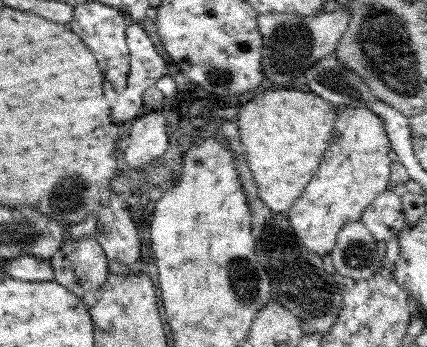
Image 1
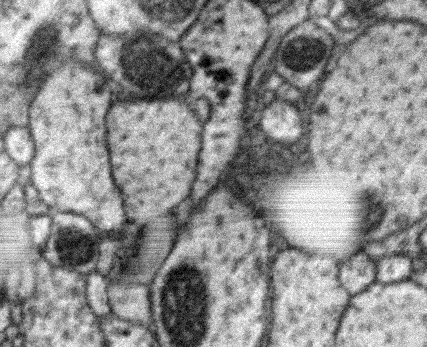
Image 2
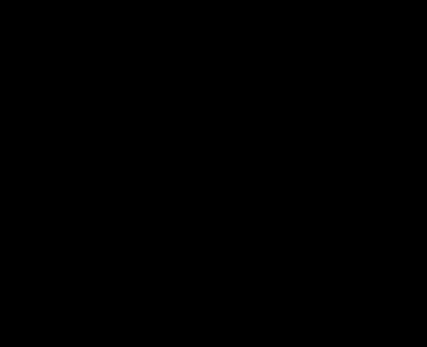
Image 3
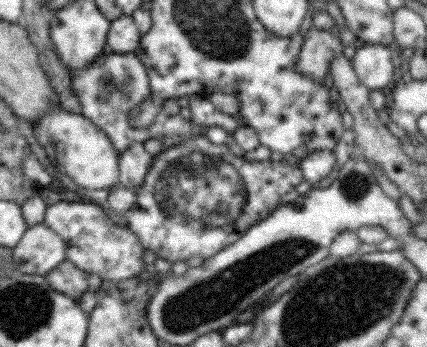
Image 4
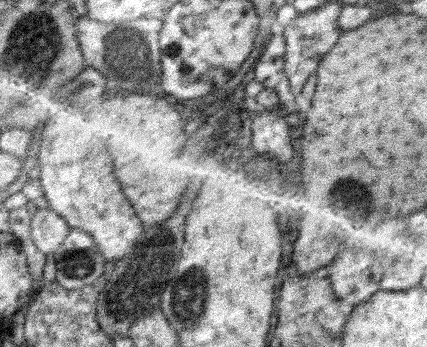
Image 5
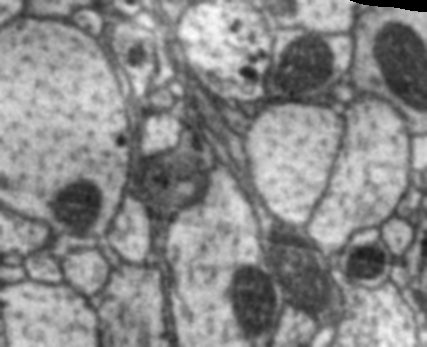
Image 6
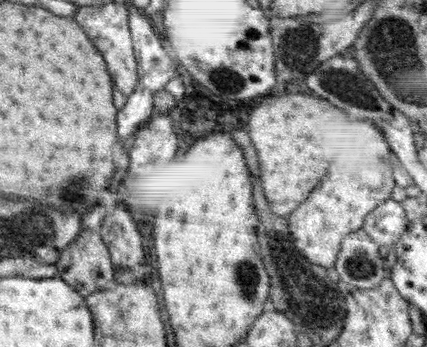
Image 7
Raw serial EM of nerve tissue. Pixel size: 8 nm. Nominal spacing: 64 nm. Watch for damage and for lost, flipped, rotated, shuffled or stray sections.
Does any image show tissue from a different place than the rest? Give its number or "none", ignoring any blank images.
4

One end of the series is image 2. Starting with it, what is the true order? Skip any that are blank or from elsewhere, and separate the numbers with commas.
2, 6, 5, 1, 7

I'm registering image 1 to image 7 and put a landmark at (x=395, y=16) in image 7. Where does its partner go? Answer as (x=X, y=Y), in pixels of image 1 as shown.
(x=385, y=8)

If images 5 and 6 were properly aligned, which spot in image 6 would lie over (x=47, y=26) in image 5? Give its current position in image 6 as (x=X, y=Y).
(x=388, y=34)

